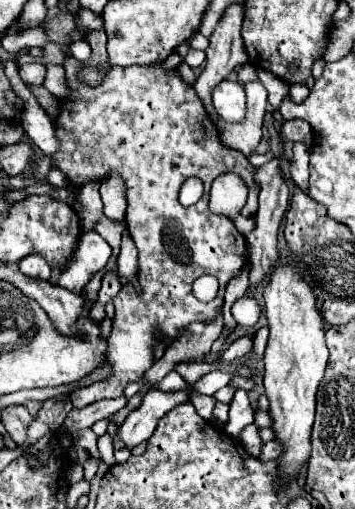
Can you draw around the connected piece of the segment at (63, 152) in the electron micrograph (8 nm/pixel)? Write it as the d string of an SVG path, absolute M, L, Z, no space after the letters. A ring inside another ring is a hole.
M92 30L84 40L90 44L92 56L86 62L80 62L74 56L68 56L66 62L62 62L66 86L72 94L60 102L54 122L60 148L50 156L36 158L30 172L36 180L46 180L48 172L58 168L74 188L82 188L88 182L102 182L112 174L118 174L124 180L126 226L140 252L140 292L126 284L116 294L116 316L112 320L106 352L114 372L100 384L74 390L70 394L74 408L84 408L104 398L118 398L124 394L122 390L128 382L142 378L154 364L152 348L156 330L168 338L178 338L192 322L206 322L218 314L224 304L224 288L248 262L248 250L246 238L236 230L230 218L210 214L208 192L212 180L228 170L242 176L248 186L247 201L242 208L245 217L257 212L260 192L254 180L256 168L238 150L222 146L218 128L206 114L202 100L176 70L166 70L162 64L126 68L108 66L106 80L100 86L90 88L84 86L76 74L84 66L106 62L106 32ZM190 176L204 182L204 196L194 206L184 208L178 202L178 190ZM204 274L212 274L220 282L218 296L210 302L200 302L192 294L192 282Z

